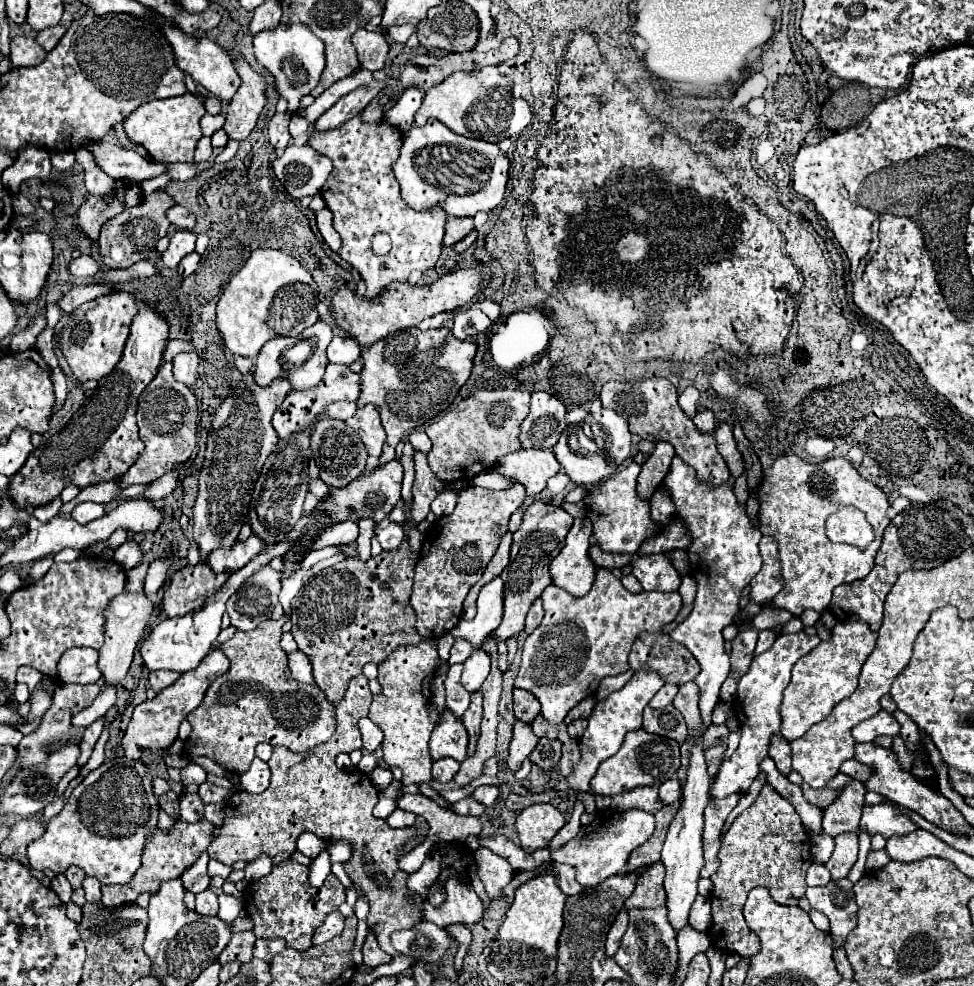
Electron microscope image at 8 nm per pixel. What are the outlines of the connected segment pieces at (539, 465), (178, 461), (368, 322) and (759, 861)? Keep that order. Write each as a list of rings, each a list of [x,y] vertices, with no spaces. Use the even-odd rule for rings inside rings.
[[[524,449],[500,459],[494,471],[516,479],[526,487],[528,497],[538,495],[550,477],[560,471],[560,463],[550,449]]]
[[[164,363],[158,371],[158,375],[148,383],[148,387],[138,397],[138,429],[140,439],[144,441],[146,449],[140,455],[140,459],[118,479],[120,487],[126,489],[136,483],[152,483],[154,479],[166,475],[168,471],[174,471],[182,467],[196,445],[196,417],[198,417],[198,405],[196,397],[190,391],[190,387],[178,383],[172,377],[172,363]]]
[[[460,269],[454,273],[448,273],[440,279],[436,279],[432,285],[410,285],[410,283],[392,283],[384,295],[378,295],[376,299],[358,297],[354,291],[350,291],[346,285],[338,289],[338,293],[332,297],[332,317],[336,325],[354,335],[356,343],[364,349],[372,347],[376,341],[384,339],[388,333],[394,333],[398,329],[414,327],[420,321],[434,317],[436,313],[454,311],[462,305],[466,305],[480,289],[482,289],[482,273],[476,269]]]
[[[766,783],[752,807],[738,815],[722,835],[722,847],[718,851],[720,867],[710,877],[714,883],[710,895],[712,927],[708,929],[712,947],[742,957],[752,957],[760,951],[760,939],[748,929],[742,915],[746,895],[750,889],[764,885],[776,903],[798,905],[798,899],[806,891],[806,871],[812,865],[810,843],[806,839],[810,837],[794,807]]]

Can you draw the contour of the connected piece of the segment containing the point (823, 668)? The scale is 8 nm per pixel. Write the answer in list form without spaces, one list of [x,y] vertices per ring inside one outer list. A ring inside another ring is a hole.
[[[850,621],[850,623],[836,623],[832,627],[832,635],[828,641],[822,641],[814,647],[808,655],[804,655],[792,669],[792,679],[784,689],[780,715],[782,715],[782,729],[780,733],[794,741],[802,737],[814,723],[822,721],[830,715],[832,707],[850,697],[858,685],[858,673],[872,653],[876,645],[878,633],[870,631],[864,621]]]

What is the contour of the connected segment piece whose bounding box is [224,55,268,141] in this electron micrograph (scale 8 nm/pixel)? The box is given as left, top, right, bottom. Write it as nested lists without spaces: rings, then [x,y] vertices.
[[[234,55],[232,57],[234,67],[242,79],[236,95],[232,97],[232,101],[228,103],[226,109],[226,123],[224,123],[224,131],[230,139],[236,141],[244,141],[250,131],[254,129],[260,111],[266,105],[266,81],[260,73],[256,73],[242,55]]]

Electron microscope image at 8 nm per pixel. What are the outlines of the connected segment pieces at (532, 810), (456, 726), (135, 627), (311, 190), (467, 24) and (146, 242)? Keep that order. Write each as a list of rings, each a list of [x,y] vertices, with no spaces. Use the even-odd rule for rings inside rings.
[[[548,803],[526,807],[516,819],[516,829],[522,849],[526,853],[532,853],[536,849],[548,847],[548,843],[562,829],[564,823],[566,823],[564,815]]]
[[[446,709],[440,725],[436,725],[432,731],[430,755],[434,761],[442,757],[452,757],[462,763],[468,757],[466,749],[468,749],[466,727]]]
[[[130,591],[116,595],[116,599],[112,599],[112,603],[108,603],[108,607],[104,609],[104,619],[106,619],[104,639],[106,641],[100,649],[100,661],[98,661],[98,667],[102,671],[102,683],[118,685],[126,677],[130,663],[134,659],[136,645],[150,621],[152,609],[154,609],[154,605],[144,593],[130,593]]]
[[[288,145],[272,165],[294,199],[316,195],[332,171],[332,161],[308,145]]]
[[[456,1],[452,5],[438,5],[428,11],[428,19],[420,21],[416,27],[420,45],[438,47],[448,53],[472,51],[478,43],[480,25],[474,11],[464,3]]]
[[[154,191],[144,197],[144,201],[104,223],[100,231],[100,257],[108,269],[126,269],[142,259],[148,259],[148,253],[156,249],[156,243],[166,235],[170,221],[166,217],[168,207],[174,207],[176,201],[166,191]]]

